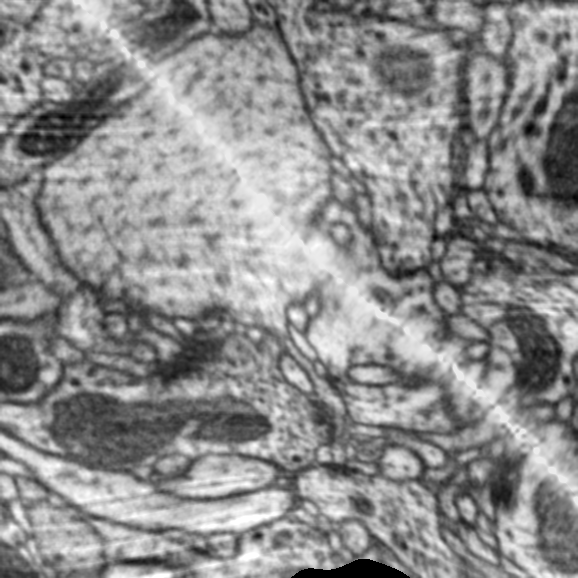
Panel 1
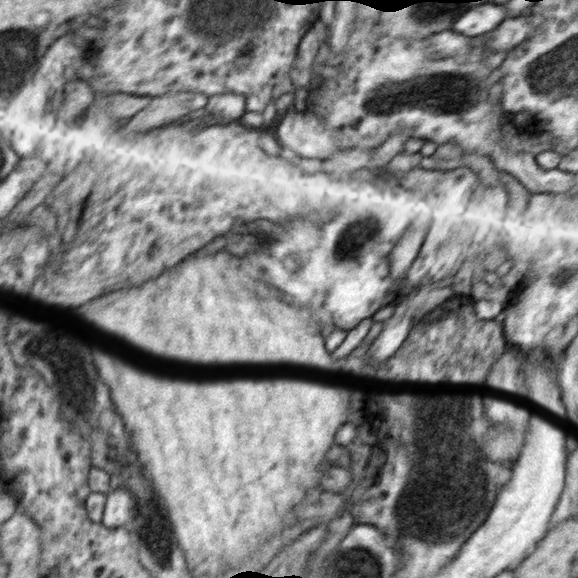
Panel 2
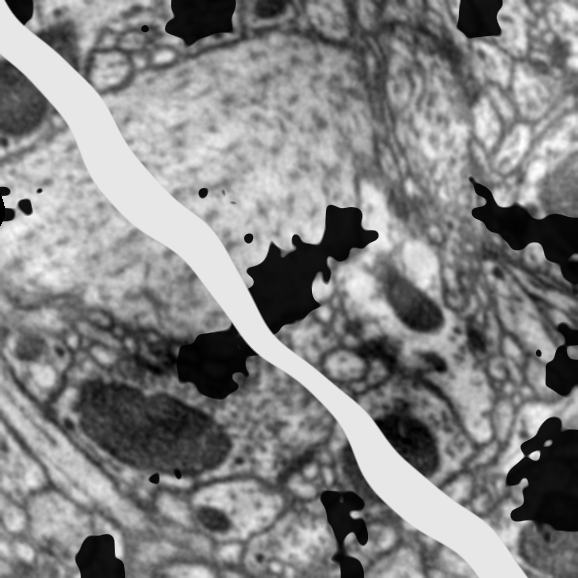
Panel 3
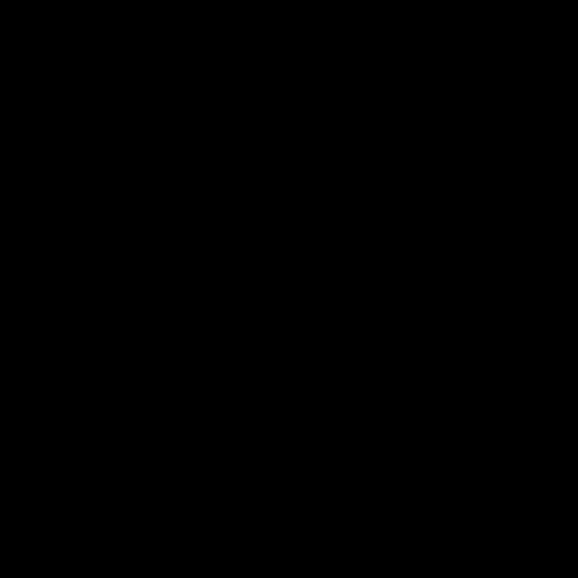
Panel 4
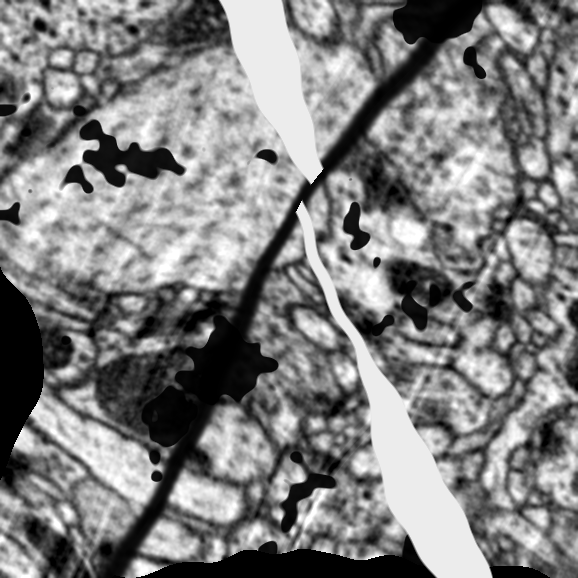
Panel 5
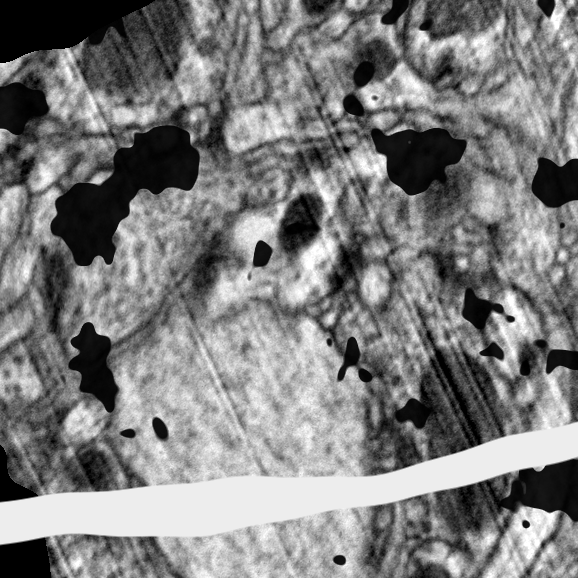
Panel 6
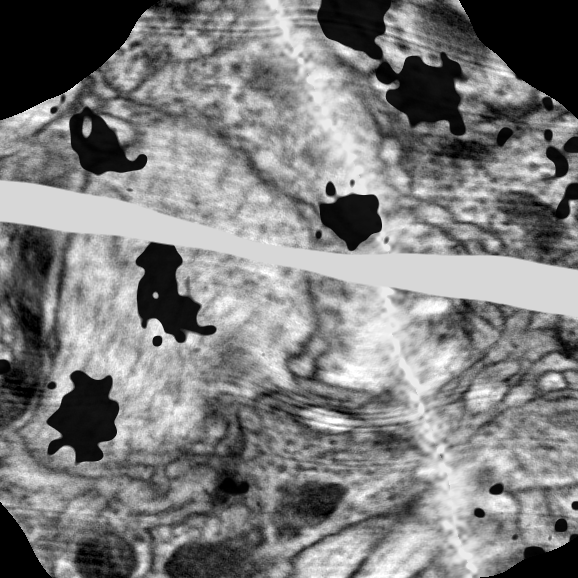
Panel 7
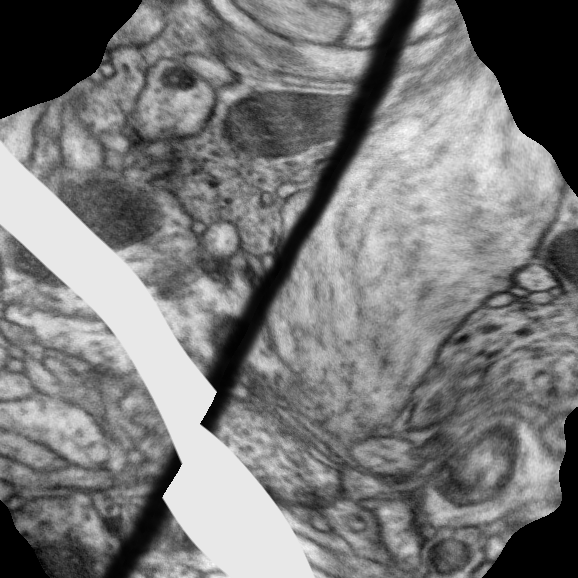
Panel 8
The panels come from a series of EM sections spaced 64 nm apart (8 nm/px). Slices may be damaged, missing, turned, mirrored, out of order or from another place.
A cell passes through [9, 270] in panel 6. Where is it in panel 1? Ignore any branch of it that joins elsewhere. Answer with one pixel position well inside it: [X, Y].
[404, 4]

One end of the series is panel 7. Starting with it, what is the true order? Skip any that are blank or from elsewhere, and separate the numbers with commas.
7, 1, 2, 5, 6, 3, 8

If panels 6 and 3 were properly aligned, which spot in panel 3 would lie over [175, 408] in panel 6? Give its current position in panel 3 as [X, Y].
[298, 100]

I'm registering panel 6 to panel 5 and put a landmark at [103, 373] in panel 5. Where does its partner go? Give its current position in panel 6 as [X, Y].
[452, 533]

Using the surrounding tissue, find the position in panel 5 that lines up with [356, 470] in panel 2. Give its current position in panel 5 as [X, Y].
[151, 313]

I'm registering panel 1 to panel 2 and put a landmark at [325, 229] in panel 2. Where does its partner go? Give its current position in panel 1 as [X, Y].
[379, 270]

